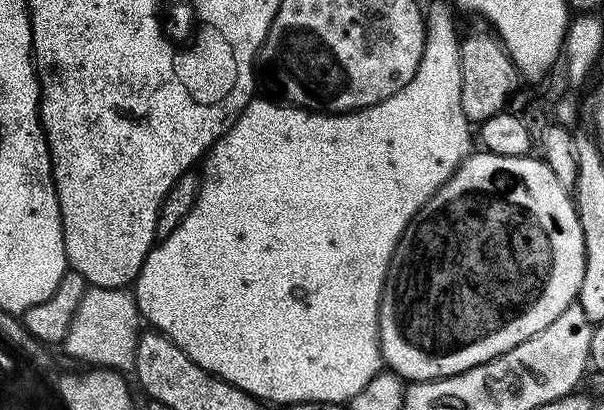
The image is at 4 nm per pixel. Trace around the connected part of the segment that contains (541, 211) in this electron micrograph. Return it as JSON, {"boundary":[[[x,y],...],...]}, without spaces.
{"boundary":[[[484,149],[478,152],[478,155],[473,153],[464,159],[450,179],[425,202],[421,212],[401,234],[401,240],[393,251],[393,259],[389,262],[389,274],[385,276],[385,287],[381,291],[377,332],[384,366],[405,381],[445,379],[448,375],[458,375],[467,369],[478,367],[480,363],[498,359],[503,353],[515,349],[515,345],[547,329],[547,325],[551,325],[559,313],[566,311],[575,302],[583,285],[585,238],[579,225],[577,205],[574,196],[559,183],[545,159],[533,159],[529,155],[495,155]]]}

